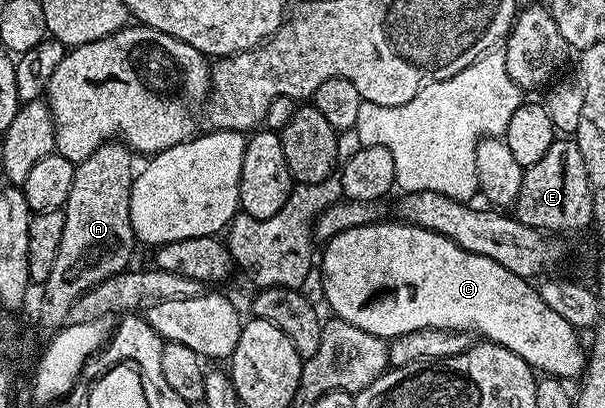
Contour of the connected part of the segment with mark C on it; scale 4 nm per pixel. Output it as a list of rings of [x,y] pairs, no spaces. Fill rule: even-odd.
[[[386,223],[349,228],[325,241],[323,248],[326,249],[320,252],[322,292],[337,319],[352,322],[352,326],[360,326],[360,330],[368,330],[368,334],[383,338],[425,328],[455,328],[471,334],[479,332],[482,335],[479,337],[489,343],[504,346],[512,350],[512,354],[520,354],[531,368],[539,373],[546,372],[542,374],[547,377],[571,382],[585,373],[588,352],[584,340],[582,344],[578,337],[581,336],[579,329],[573,328],[568,318],[560,318],[560,314],[540,298],[537,287],[527,277],[512,274],[512,270],[504,270],[500,262],[472,254],[446,236],[424,230],[418,224]],[[370,288],[390,288],[390,296],[386,296],[382,304],[370,304]]]

